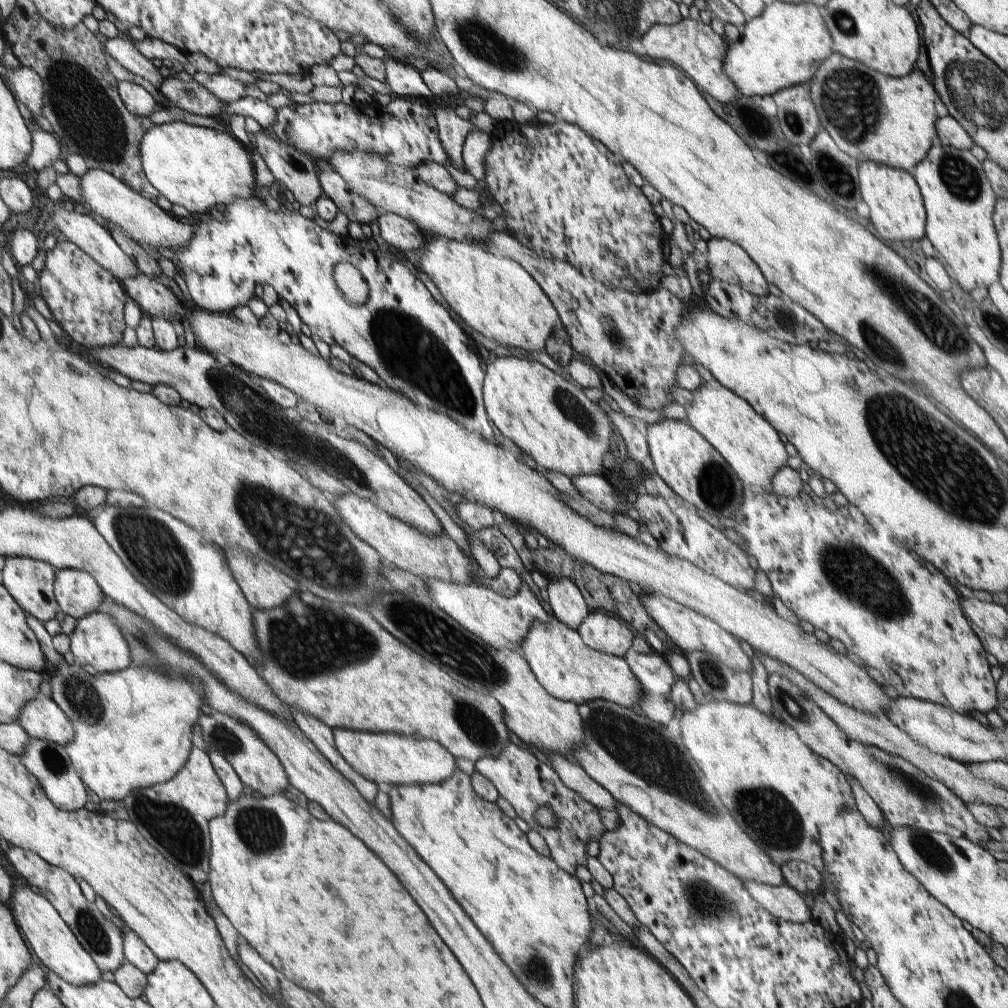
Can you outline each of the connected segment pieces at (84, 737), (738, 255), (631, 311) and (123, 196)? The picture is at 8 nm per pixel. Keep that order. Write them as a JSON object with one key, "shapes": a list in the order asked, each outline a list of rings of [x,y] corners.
{"shapes":[[[[61,658],[61,662],[57,662],[55,666],[47,666],[45,672],[49,698],[51,702],[55,702],[55,706],[63,710],[73,732],[71,740],[61,746],[81,784],[87,788],[87,792],[95,794],[99,802],[107,800],[117,804],[133,788],[143,788],[169,780],[187,762],[187,752],[191,750],[191,728],[195,726],[197,714],[205,712],[205,708],[201,706],[201,688],[195,680],[171,680],[143,666],[91,676],[83,670],[83,666],[79,666],[79,662],[75,662],[75,658],[71,658],[71,662],[65,662],[65,658]]],[[[709,238],[705,260],[711,280],[719,280],[723,284],[737,284],[739,288],[747,290],[757,298],[769,296],[769,286],[759,266],[737,244],[729,240]]],[[[493,232],[491,240],[487,238],[481,248],[495,256],[513,260],[527,272],[551,302],[559,324],[569,336],[571,350],[589,358],[613,384],[619,386],[623,394],[627,394],[629,400],[633,400],[637,408],[657,410],[671,402],[665,392],[669,386],[675,386],[673,372],[683,356],[683,348],[673,338],[673,326],[679,322],[683,306],[673,294],[661,286],[635,294],[603,286],[587,280],[577,268],[563,260],[537,254],[507,232]]],[[[95,168],[95,170],[83,170],[81,176],[71,172],[71,176],[77,178],[77,182],[79,182],[79,196],[81,196],[83,204],[89,206],[91,216],[97,218],[105,226],[111,224],[111,226],[119,228],[135,244],[137,242],[145,242],[147,246],[163,246],[163,248],[171,250],[171,248],[183,246],[191,238],[189,224],[169,216],[157,204],[153,204],[153,200],[149,200],[149,198],[141,196],[139,192],[131,190],[129,186],[121,184],[111,174]]]]}

